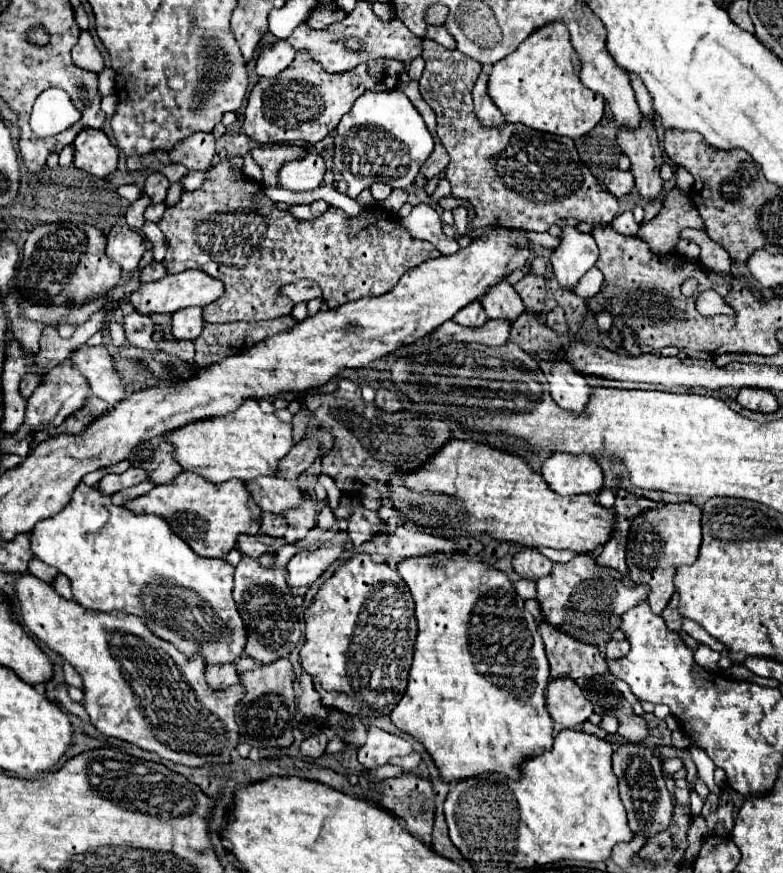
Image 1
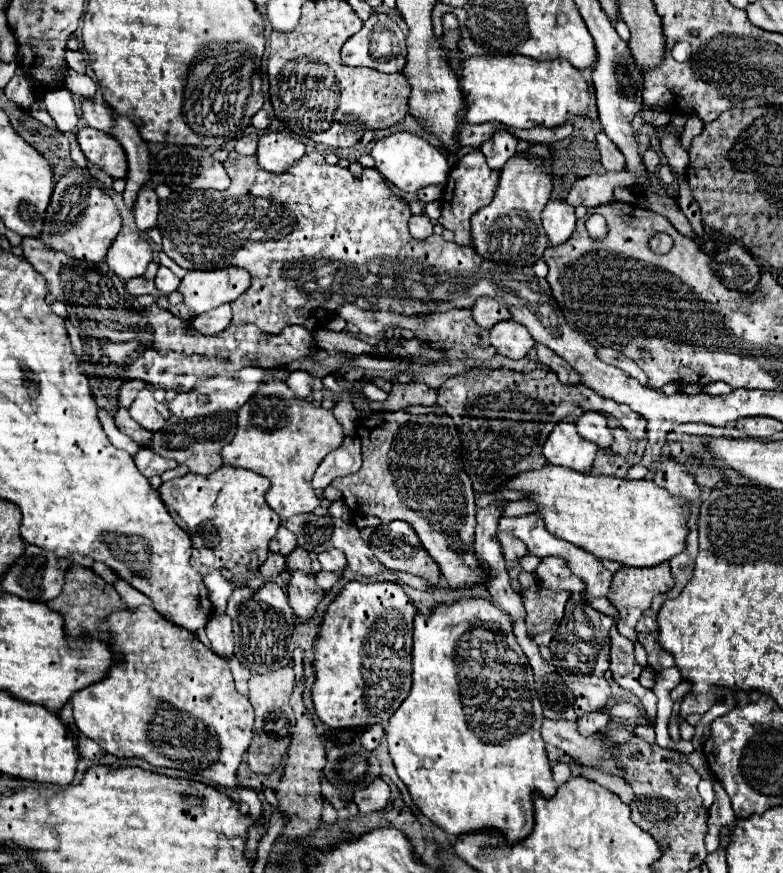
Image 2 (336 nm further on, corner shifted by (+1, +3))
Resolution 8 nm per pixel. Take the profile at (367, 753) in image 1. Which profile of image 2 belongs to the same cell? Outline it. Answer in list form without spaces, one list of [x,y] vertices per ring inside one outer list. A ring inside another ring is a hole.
[[[377,778],[373,784],[355,790],[353,802],[359,808],[359,814],[369,814],[369,812],[383,810],[389,802],[389,786],[381,778]]]

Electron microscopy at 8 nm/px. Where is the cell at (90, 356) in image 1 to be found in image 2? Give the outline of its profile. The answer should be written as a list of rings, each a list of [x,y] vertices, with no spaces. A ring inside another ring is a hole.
[[[147,388],[141,390],[141,396],[133,402],[129,414],[149,432],[159,432],[165,426],[165,422],[171,418],[171,414],[167,414],[167,404],[157,402],[153,398],[153,392]]]

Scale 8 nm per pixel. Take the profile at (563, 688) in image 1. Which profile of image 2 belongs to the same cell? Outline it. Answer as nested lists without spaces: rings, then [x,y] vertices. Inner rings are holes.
[[[589,712],[577,720],[577,728],[583,736],[603,732],[607,724],[609,724],[609,716],[605,712]]]

